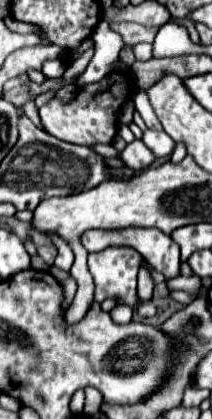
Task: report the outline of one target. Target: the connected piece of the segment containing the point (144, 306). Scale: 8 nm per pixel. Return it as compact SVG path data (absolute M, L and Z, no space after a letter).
M105 248L101 252L89 254L89 272L95 280L95 302L103 302L107 298L115 298L117 304L129 306L141 318L153 318L157 308L153 302L141 302L137 296L137 270L141 256L133 248Z

